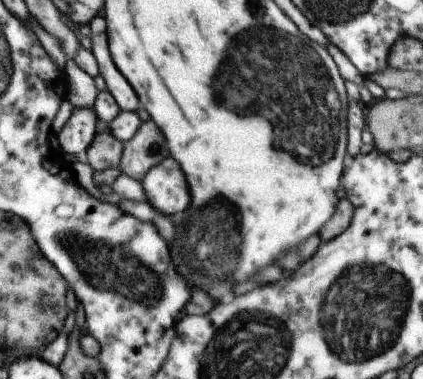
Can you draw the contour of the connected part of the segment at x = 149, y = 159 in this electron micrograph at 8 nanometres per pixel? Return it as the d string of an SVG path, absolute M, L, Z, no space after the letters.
M141 122L133 137L122 144L121 164L118 169L141 183L145 172L169 157L165 140L153 122Z

